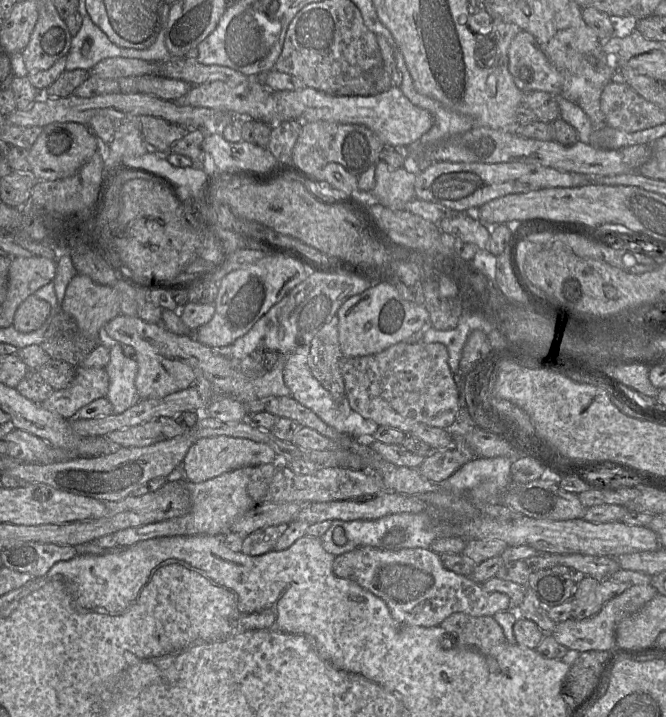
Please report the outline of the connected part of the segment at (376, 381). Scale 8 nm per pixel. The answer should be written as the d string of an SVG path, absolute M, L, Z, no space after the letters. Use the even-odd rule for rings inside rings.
M399 342L372 355L342 356L339 368L350 408L379 426L389 426L409 434L413 426L419 423L448 429L456 420L459 410L458 387L448 364L447 348L441 343Z

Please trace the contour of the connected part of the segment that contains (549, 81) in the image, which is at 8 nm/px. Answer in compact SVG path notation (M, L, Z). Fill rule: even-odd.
M520 30L508 49L508 69L518 89L561 96L562 74L547 59L535 38Z

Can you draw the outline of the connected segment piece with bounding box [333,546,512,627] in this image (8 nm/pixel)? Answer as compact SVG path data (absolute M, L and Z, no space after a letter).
M363 546L335 557L333 572L337 577L356 582L382 599L393 619L401 625L438 626L454 613L474 617L493 616L512 608L510 598L500 592L486 592L470 577L446 569L440 555L423 548L398 551Z

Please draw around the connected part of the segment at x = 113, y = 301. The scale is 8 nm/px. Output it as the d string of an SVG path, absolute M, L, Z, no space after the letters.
M77 273L66 289L62 310L76 320L85 336L99 337L101 343L102 341L107 341L104 337L105 325L121 314L120 297L113 286L97 284L87 275Z

